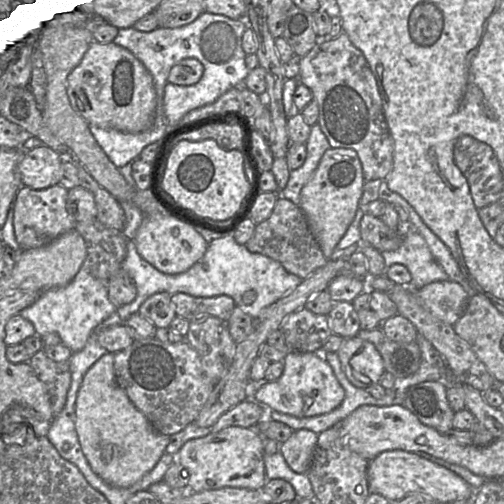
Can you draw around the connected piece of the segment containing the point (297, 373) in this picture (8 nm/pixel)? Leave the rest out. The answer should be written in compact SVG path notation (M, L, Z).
M289 352L284 364L284 372L277 381L262 382L255 385L255 391L253 390L251 398L264 406L266 411L307 418L329 413L341 405L345 391L321 352Z

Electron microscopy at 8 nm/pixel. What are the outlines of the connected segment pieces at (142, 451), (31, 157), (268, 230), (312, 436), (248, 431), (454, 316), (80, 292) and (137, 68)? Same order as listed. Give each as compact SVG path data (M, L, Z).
M114 353L103 355L85 374L76 399L75 428L93 472L108 484L125 488L151 471L165 453L170 436L156 431L119 386Z
M45 144L21 150L17 174L21 185L42 190L59 184L62 155Z
M281 197L278 198L270 217L256 225L253 236L245 246L252 253L263 254L278 261L287 272L301 279L307 278L328 261L313 237L300 207Z
M301 429L294 431L290 438L281 444L280 452L294 472L308 473L317 440L318 434Z
M229 426L219 432L211 432L202 438L187 441L177 454L177 461L188 470L188 486L182 488L184 495L225 487L262 490L267 482L264 460L265 438L256 428Z
M452 280L436 281L413 289L420 304L439 320L454 325L467 306L470 294Z
M81 266L69 284L41 293L38 299L20 311L19 315L34 325L39 336L57 333L61 342L73 353L82 350L92 332L116 310L117 307L108 298L106 285Z
M93 39L80 62L67 77L67 94L73 108L88 122L103 128L140 133L151 128L157 105L153 77L144 64L128 49Z

